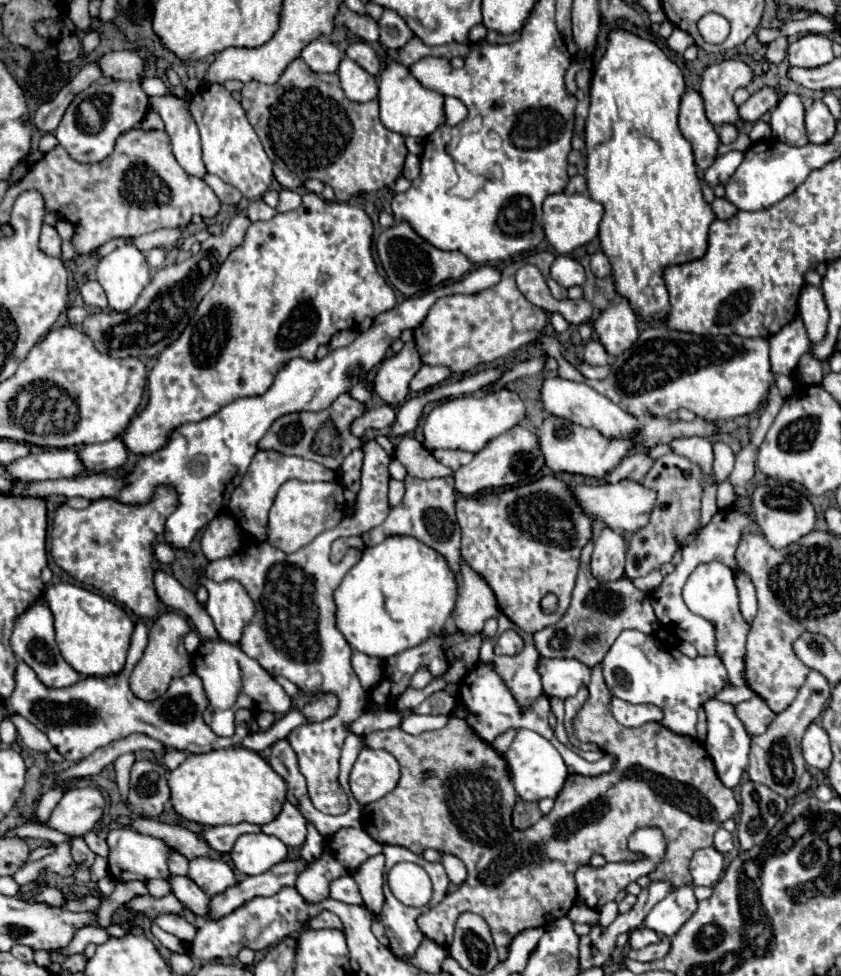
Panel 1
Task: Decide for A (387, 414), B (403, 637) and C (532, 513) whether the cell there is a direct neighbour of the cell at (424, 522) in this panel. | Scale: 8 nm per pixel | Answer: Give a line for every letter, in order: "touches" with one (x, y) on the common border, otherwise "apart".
A: apart
B: touches (422, 543)
C: touches (459, 527)

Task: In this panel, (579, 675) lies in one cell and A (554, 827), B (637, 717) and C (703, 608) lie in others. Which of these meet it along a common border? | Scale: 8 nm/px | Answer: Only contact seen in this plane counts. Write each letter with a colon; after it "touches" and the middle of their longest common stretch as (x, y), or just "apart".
A: touches (589, 677)
B: apart
C: apart

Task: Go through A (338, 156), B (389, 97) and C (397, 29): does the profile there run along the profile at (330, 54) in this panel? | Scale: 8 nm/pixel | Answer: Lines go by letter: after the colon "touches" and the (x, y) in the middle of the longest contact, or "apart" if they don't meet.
A: touches (313, 69)
B: apart
C: apart

